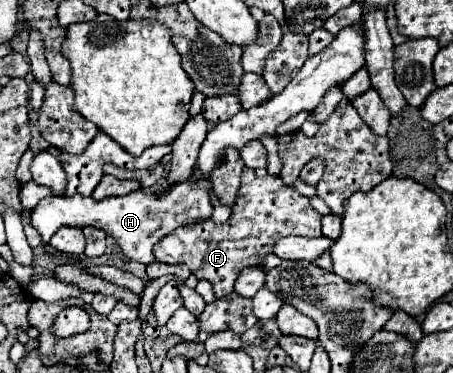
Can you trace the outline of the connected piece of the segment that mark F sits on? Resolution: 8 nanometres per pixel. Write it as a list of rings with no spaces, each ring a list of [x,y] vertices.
[[[251,168],[241,174],[241,188],[233,206],[231,218],[217,226],[211,220],[185,226],[155,244],[155,260],[167,264],[187,264],[187,268],[197,276],[213,284],[215,298],[223,298],[233,292],[233,284],[239,272],[247,266],[263,266],[267,254],[283,236],[321,236],[321,214],[311,206],[311,202],[301,196],[291,186],[285,186],[279,176],[257,178]]]

